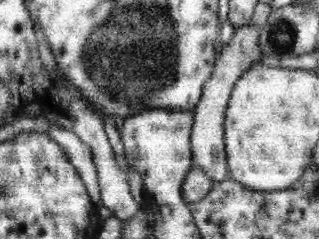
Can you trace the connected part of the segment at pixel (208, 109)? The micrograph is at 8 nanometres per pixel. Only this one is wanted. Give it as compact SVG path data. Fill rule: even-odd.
M252 20L243 26L234 28L232 39L228 44L222 46L220 54L217 55L212 73L202 88L202 93L195 110L193 111L193 122L190 134L190 145L192 150L192 163L200 166L202 171L215 181L226 180L229 176L229 167L226 159L224 141L224 120L227 112L228 100L231 96L234 84L240 76L252 67L256 59L262 57L262 50L258 44L260 28L256 27Z

